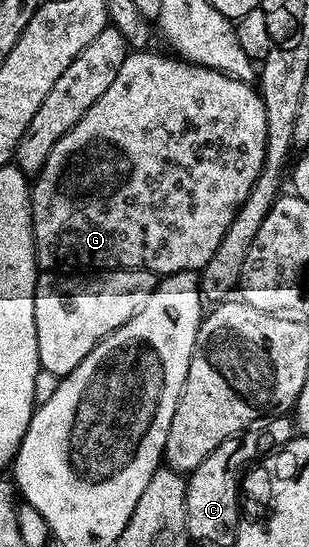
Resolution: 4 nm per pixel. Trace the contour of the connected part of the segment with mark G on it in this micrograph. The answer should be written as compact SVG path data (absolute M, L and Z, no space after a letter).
M129 51L106 94L102 94L102 98L98 98L98 102L94 102L86 114L82 114L71 130L54 142L54 150L50 150L42 170L36 173L30 188L32 237L36 243L36 262L41 269L56 268L59 264L76 268L81 264L84 268L96 268L92 270L146 270L160 278L176 272L199 273L206 262L210 262L214 250L218 250L220 233L227 230L242 202L246 202L266 158L266 106L259 91L249 81L223 76L213 68L202 68L199 64L190 64L171 55L159 56L152 51Z

